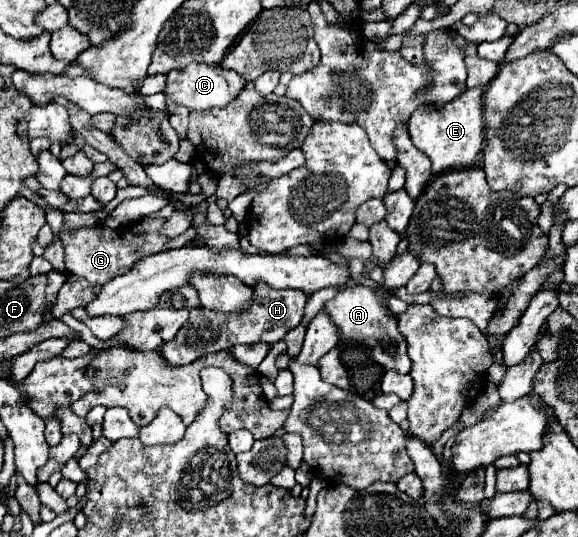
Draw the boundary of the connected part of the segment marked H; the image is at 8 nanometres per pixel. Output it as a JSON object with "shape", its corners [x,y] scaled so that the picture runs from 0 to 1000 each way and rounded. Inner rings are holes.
{"shape":[[[439,531],[439,572],[433,572],[426,583],[370,583],[363,575],[329,575],[329,594],[315,613],[308,616],[308,628],[287,642],[277,657],[298,676],[298,680],[325,680],[339,672],[343,665],[353,665],[356,657],[374,657],[384,650],[398,650],[405,642],[436,642],[446,635],[478,639],[491,631],[491,624],[516,609],[526,587],[529,549],[519,538],[467,538],[464,531]]]}

